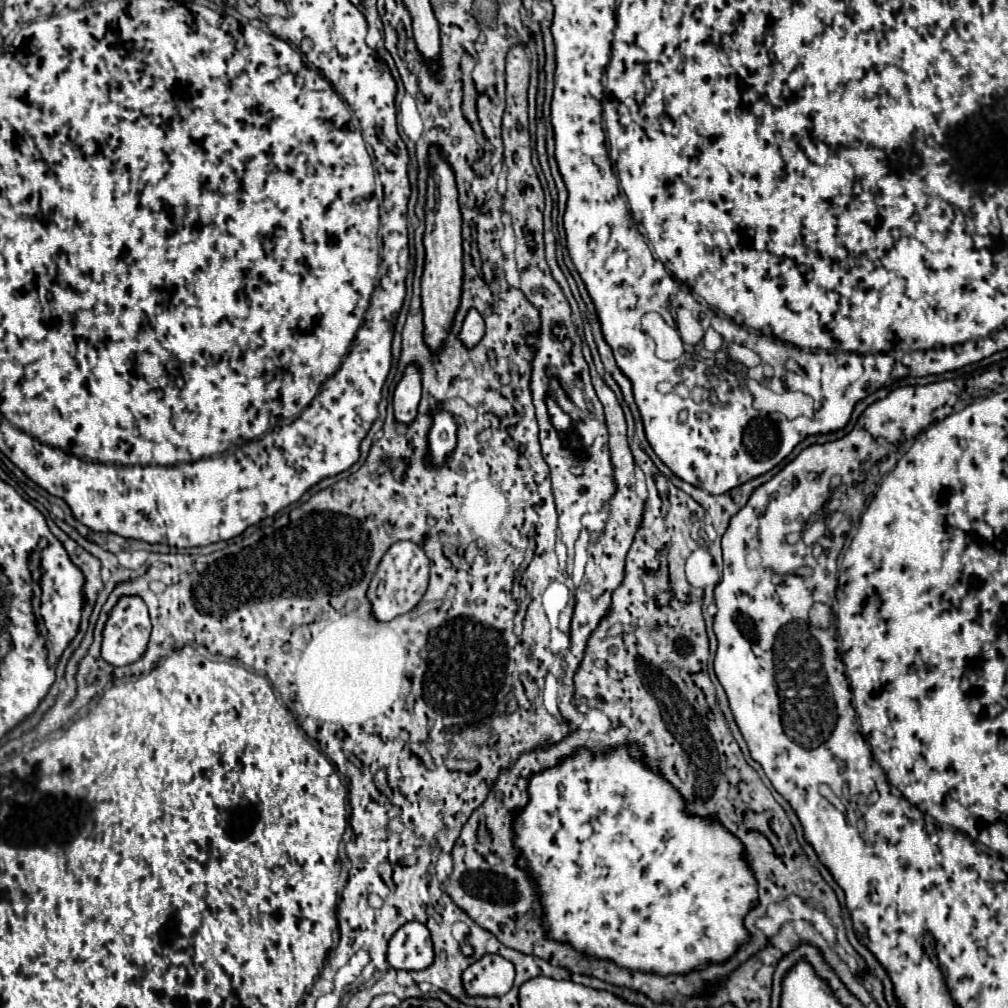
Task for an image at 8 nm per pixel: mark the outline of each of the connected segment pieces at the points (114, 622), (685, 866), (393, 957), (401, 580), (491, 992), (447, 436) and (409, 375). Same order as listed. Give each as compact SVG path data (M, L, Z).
M121 597L105 625L101 655L111 665L131 665L139 661L139 657L143 657L149 635L151 635L151 619L149 619L149 611L143 599L141 597Z
M617 745L593 753L591 749L583 747L577 749L571 757L559 761L559 765L551 769L543 769L531 775L527 785L529 801L523 809L515 811L513 829L515 829L515 847L519 849L519 867L527 869L535 881L535 889L539 889L539 901L543 901L543 925L547 925L547 937L551 941L569 943L575 951L597 957L609 959L623 969L657 973L657 975L687 975L695 969L705 969L711 963L725 963L741 945L749 941L749 931L743 925L745 915L757 905L757 881L751 873L749 861L745 857L743 843L733 833L727 833L721 821L713 817L695 817L687 813L687 803L679 797L679 791L655 773L647 763L639 761L643 753L637 745Z
M411 921L405 923L393 937L391 937L391 951L387 953L389 963L395 969L425 969L433 961L433 945L427 927Z
M397 541L395 545L391 545L383 561L379 563L379 569L367 591L367 597L373 605L375 619L391 621L411 611L427 591L427 581L429 581L429 559L423 553L423 549L411 541Z
M499 955L481 957L475 965L469 965L462 975L464 989L469 997L499 997L513 986L515 968L507 959Z
M435 413L435 423L429 431L429 461L445 463L447 453L455 449L455 431L457 425L451 413Z
M409 365L403 379L399 381L393 397L395 407L395 421L397 423L411 423L417 415L417 405L421 397L421 377L415 365Z

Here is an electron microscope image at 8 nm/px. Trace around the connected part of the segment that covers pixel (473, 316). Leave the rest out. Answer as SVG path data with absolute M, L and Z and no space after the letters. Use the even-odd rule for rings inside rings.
M471 309L465 317L465 323L463 323L463 329L461 329L461 341L467 345L467 347L473 347L481 341L485 333L485 323L483 323L483 317Z

